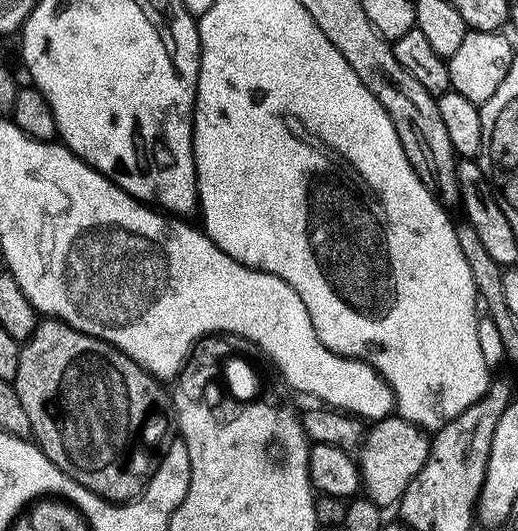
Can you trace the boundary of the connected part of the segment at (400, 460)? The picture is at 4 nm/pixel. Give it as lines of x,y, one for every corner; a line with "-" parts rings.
393,414
387,420
373,423
367,429
367,436
358,452
360,479
367,499
383,510
395,509
400,499
410,490
410,482
422,474
432,453
429,433
417,424

